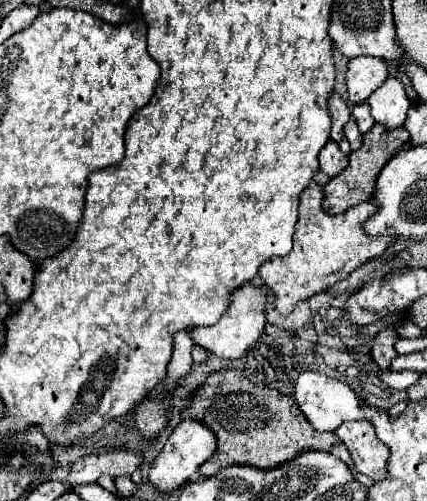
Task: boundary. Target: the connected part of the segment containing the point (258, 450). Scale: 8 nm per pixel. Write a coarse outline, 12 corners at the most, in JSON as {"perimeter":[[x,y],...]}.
{"perimeter":[[237,369],[211,373],[181,419],[205,423],[217,451],[197,469],[271,469],[329,451],[293,397]]}

